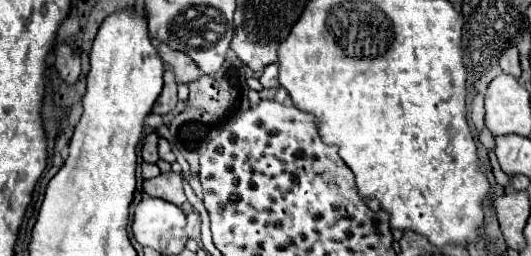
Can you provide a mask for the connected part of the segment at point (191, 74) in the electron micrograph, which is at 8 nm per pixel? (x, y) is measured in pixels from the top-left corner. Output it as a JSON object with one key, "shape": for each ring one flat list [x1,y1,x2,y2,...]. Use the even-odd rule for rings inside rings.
{"shape":[[160,44,160,46,158,46,158,52,160,52,162,60,172,66,178,82,190,84,192,80,196,80,196,78,202,76,202,72,200,72,200,68,196,66,196,62,194,62,192,58,184,56,184,52,176,52,176,50,168,48,166,44]]}

